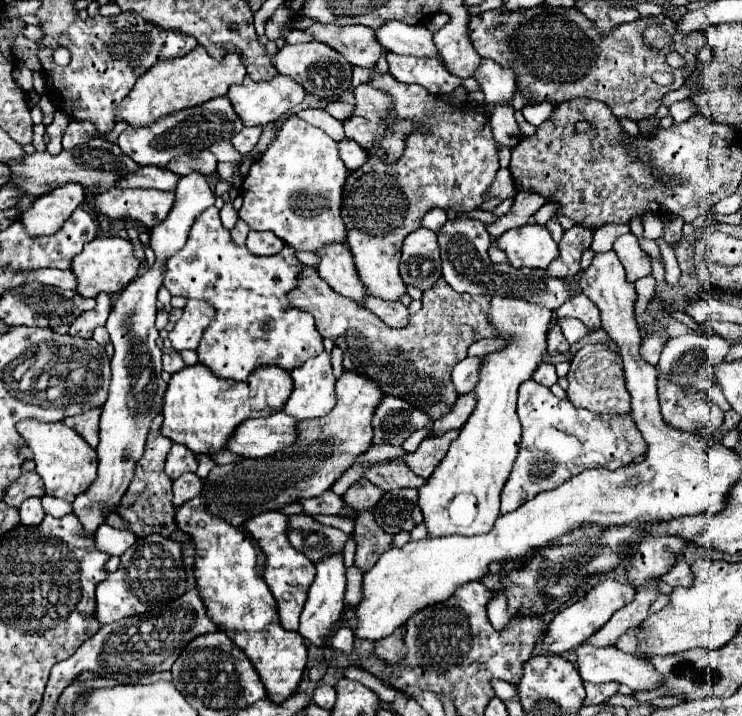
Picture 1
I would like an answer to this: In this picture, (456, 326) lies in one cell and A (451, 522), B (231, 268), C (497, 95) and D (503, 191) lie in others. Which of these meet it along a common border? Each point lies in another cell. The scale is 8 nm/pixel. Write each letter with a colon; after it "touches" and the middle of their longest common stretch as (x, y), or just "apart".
A: touches (486, 317)
B: touches (299, 308)
C: apart
D: apart

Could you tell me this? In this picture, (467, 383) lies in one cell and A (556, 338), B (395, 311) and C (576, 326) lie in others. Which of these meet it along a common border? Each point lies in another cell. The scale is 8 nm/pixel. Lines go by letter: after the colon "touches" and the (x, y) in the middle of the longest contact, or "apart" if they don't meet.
A: apart
B: apart
C: apart

